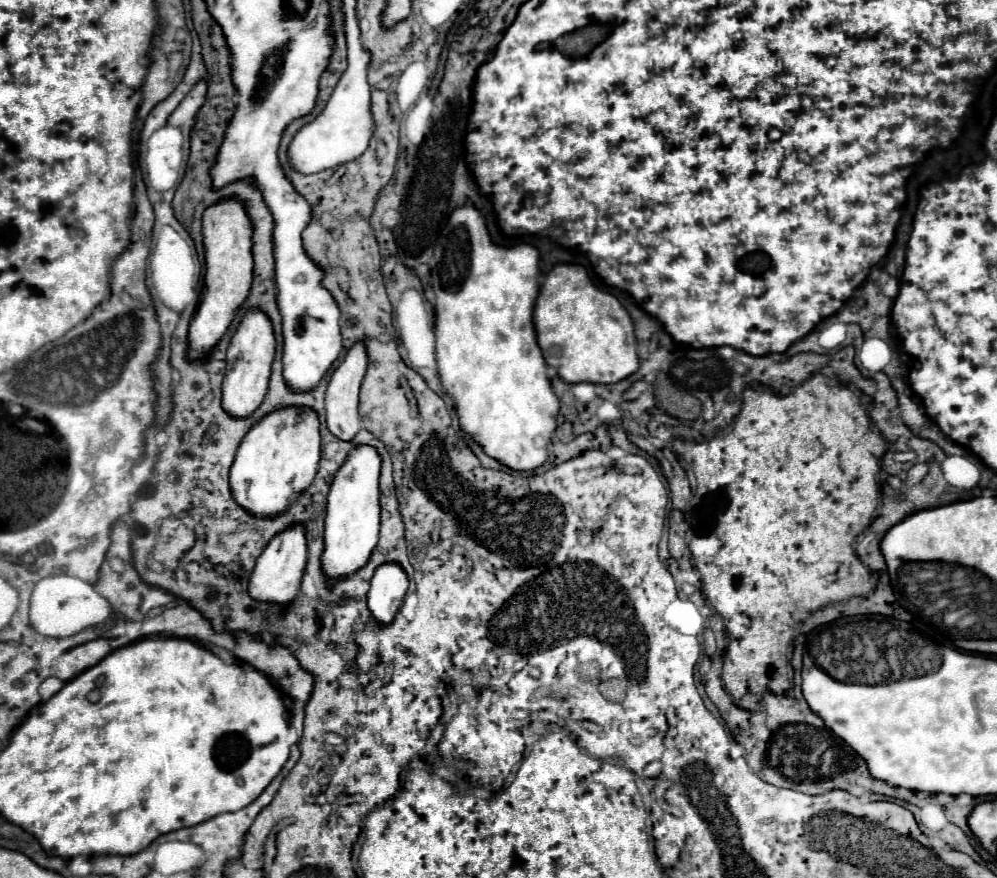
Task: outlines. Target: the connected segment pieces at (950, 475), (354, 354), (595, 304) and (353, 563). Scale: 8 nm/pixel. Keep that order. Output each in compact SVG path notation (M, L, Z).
M951 455L941 463L941 469L947 483L957 489L975 489L981 481L979 469L967 457Z
M357 341L345 355L345 359L339 363L339 367L333 371L329 387L327 387L327 397L325 397L325 409L327 409L327 427L331 433L339 439L349 441L355 437L355 433L361 429L361 417L359 417L359 387L363 383L365 371L367 371L367 347L363 341Z
M559 263L546 275L540 286L537 303L533 311L533 322L537 329L537 341L543 349L545 361L557 369L559 377L567 383L617 383L639 367L637 339L633 333L633 321L623 305L611 293L603 293L587 275L585 267Z
M357 445L335 473L331 491L327 497L325 517L325 551L321 555L323 573L329 583L349 577L359 571L379 539L379 477L381 477L381 455L371 445Z

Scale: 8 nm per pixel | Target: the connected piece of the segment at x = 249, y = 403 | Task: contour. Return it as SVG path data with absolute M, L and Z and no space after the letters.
M249 309L241 319L237 331L233 333L227 349L227 375L223 381L223 409L227 409L227 413L231 413L233 417L247 417L261 405L267 393L273 357L275 357L273 321L263 309Z

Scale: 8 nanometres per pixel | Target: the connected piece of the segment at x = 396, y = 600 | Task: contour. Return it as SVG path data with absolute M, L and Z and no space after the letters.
M383 563L375 569L367 605L379 623L391 623L409 587L409 577L399 563Z

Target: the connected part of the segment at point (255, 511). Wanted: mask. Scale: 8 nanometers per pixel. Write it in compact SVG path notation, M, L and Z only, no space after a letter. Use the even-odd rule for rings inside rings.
M279 407L261 417L243 437L231 467L231 493L251 515L269 517L285 511L303 489L307 489L319 469L321 435L319 417L311 407Z

